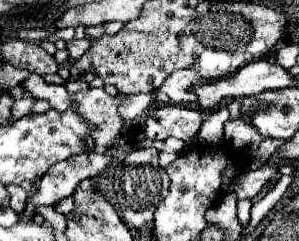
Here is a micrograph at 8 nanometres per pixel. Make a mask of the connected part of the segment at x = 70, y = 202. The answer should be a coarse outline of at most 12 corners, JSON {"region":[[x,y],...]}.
{"region":[[73,197],[59,199],[53,205],[57,213],[69,215],[75,211]]}

